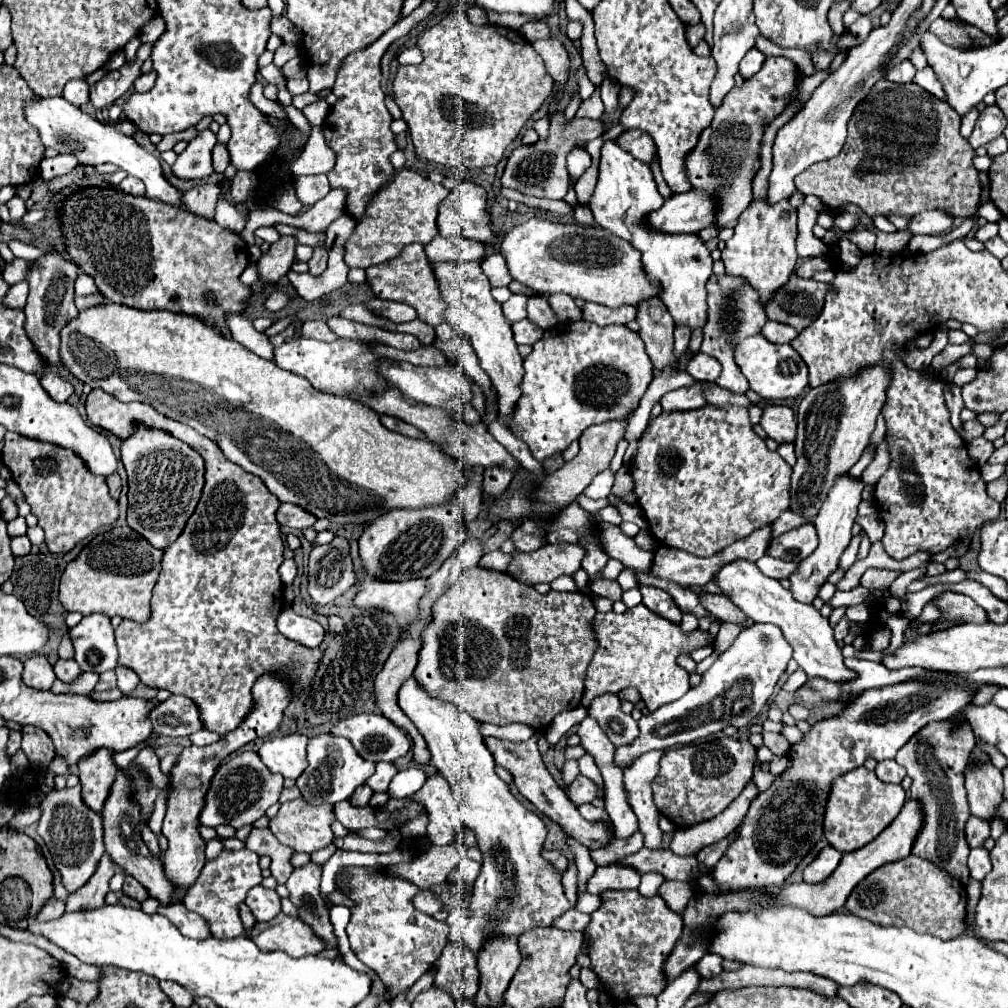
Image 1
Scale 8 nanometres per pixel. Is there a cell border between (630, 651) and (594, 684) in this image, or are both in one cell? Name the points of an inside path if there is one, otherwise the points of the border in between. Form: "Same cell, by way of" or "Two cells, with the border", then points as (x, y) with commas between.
Same cell, by way of (598, 687)

